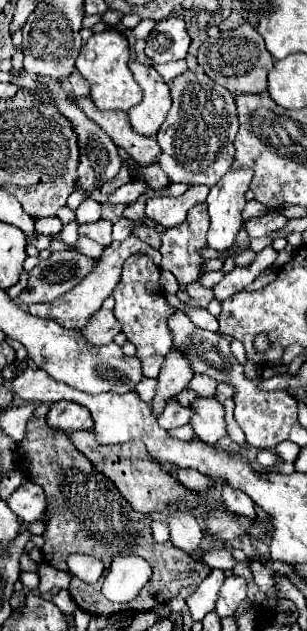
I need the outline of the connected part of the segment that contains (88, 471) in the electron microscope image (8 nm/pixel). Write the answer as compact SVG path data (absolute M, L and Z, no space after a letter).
M40 417L40 419L30 419L28 421L28 431L26 431L26 439L22 443L18 443L16 447L18 451L18 463L22 469L28 469L28 473L32 475L30 479L34 479L36 483L40 483L40 487L44 489L46 493L46 501L48 501L48 511L50 511L50 519L46 521L46 531L44 531L44 539L46 539L46 545L42 549L44 553L44 559L54 565L56 569L62 569L62 571L68 571L68 565L66 565L66 559L74 553L86 553L86 555L94 555L98 559L102 559L106 565L112 561L112 555L114 553L134 553L134 555L140 555L144 557L150 567L152 567L152 577L150 581L146 583L146 587L138 593L136 599L130 601L130 605L126 603L112 603L108 601L104 595L102 595L102 581L94 583L94 585L88 585L84 581L80 581L78 577L72 577L72 583L70 583L70 593L72 593L72 599L76 601L76 605L80 609L84 609L86 613L94 613L94 615L114 615L118 611L128 611L128 609L134 609L134 611L150 611L154 609L156 605L162 605L166 603L168 599L176 597L178 591L182 587L188 587L188 585L200 585L208 573L210 573L210 567L204 565L202 561L196 561L192 555L188 555L186 551L178 551L178 547L174 547L170 541L168 543L156 543L152 539L152 533L150 533L150 527L146 523L146 517L132 511L132 507L128 505L128 501L116 491L114 483L110 479L106 479L100 471L94 471L94 465L74 447L74 443L70 441L70 437L66 433L56 433L48 427L46 419Z

